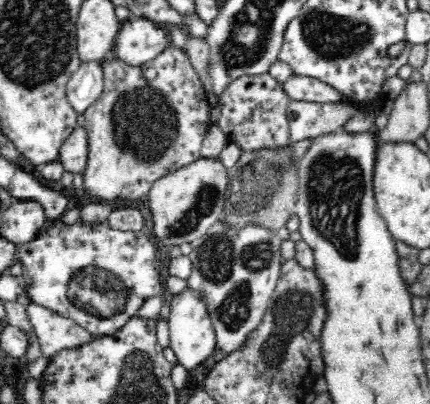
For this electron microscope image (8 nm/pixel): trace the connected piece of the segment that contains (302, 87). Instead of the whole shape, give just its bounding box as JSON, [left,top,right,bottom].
[282,75,344,103]

